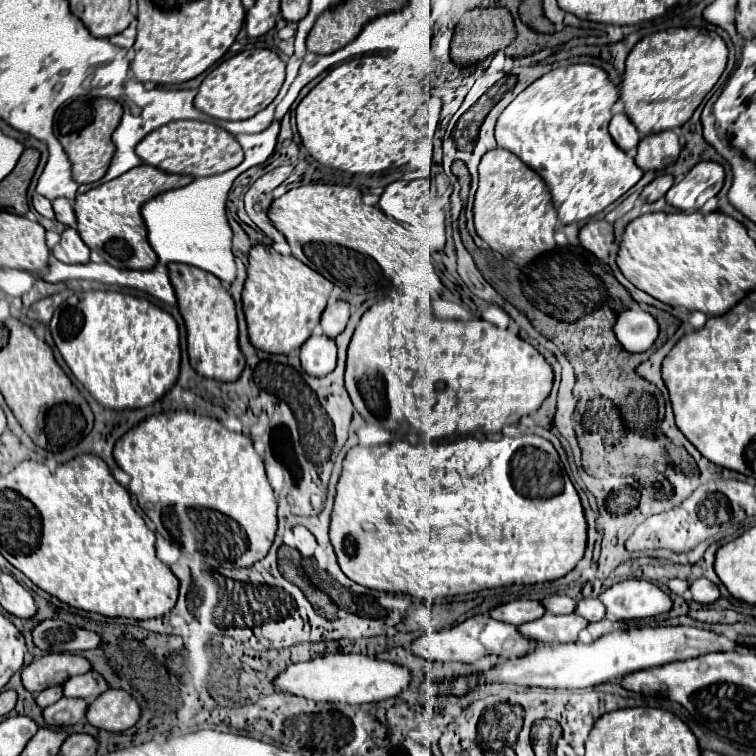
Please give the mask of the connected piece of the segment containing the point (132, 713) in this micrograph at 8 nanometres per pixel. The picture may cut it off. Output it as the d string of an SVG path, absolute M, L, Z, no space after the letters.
M107 689L87 707L87 721L105 731L121 733L137 723L141 715L139 703L121 689Z

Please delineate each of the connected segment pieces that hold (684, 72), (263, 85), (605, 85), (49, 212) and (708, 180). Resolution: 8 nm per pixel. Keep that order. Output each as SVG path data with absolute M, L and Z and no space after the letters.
M690 27L665 29L643 37L627 57L627 69L621 85L621 101L625 115L633 121L639 133L651 135L665 129L675 129L685 125L693 111L699 107L703 97L717 83L727 65L727 45L716 33L700 32Z
M249 49L221 61L201 83L195 107L215 119L249 119L265 109L279 93L285 81L285 63L275 51Z
M595 65L561 66L533 81L497 119L495 139L499 147L515 153L543 177L563 225L597 215L643 177L643 171L613 143L607 131L617 99L619 89L603 69Z
M33 195L33 207L35 207L35 211L37 213L41 213L43 217L47 217L47 219L55 219L55 213L53 213L53 207L51 207L51 201L47 199L47 197L43 197L43 195Z
M715 161L697 163L683 181L673 185L665 199L669 205L683 211L701 209L711 197L715 197L725 183L725 171Z

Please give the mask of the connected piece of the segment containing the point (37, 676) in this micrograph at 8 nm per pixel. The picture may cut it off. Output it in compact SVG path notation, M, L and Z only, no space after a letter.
M49 653L25 665L21 671L21 681L29 693L37 695L47 687L63 685L69 677L87 671L91 671L91 665L85 657L71 653Z

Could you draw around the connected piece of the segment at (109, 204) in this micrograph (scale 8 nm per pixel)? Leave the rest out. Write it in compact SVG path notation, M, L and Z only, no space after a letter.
M139 165L131 171L123 173L117 179L101 183L91 191L77 195L75 199L75 215L77 215L77 231L85 245L99 253L107 263L119 269L151 269L157 263L157 255L147 241L147 227L141 217L141 205L161 191L171 191L185 187L193 181L189 175L171 175L151 165Z

